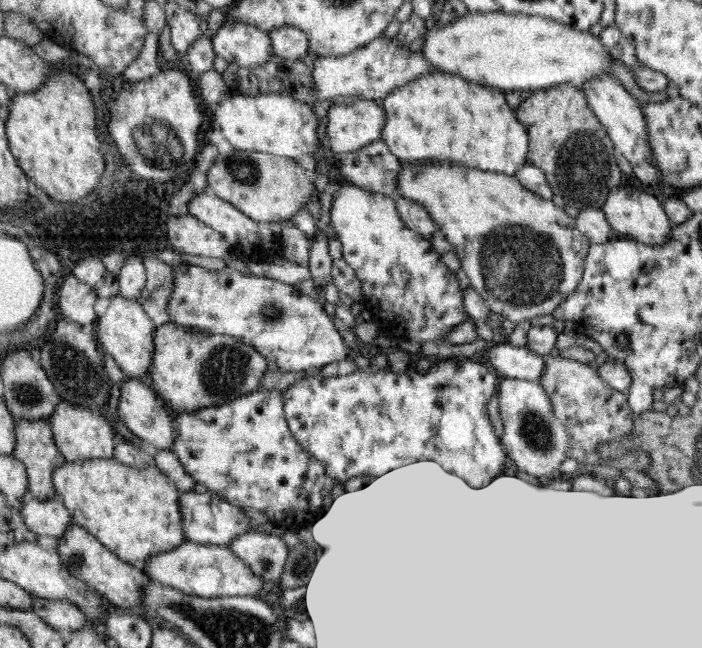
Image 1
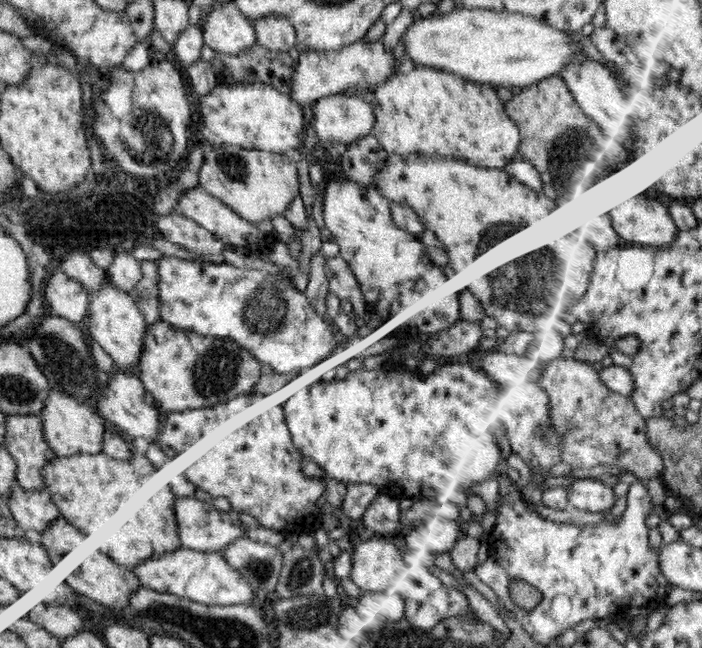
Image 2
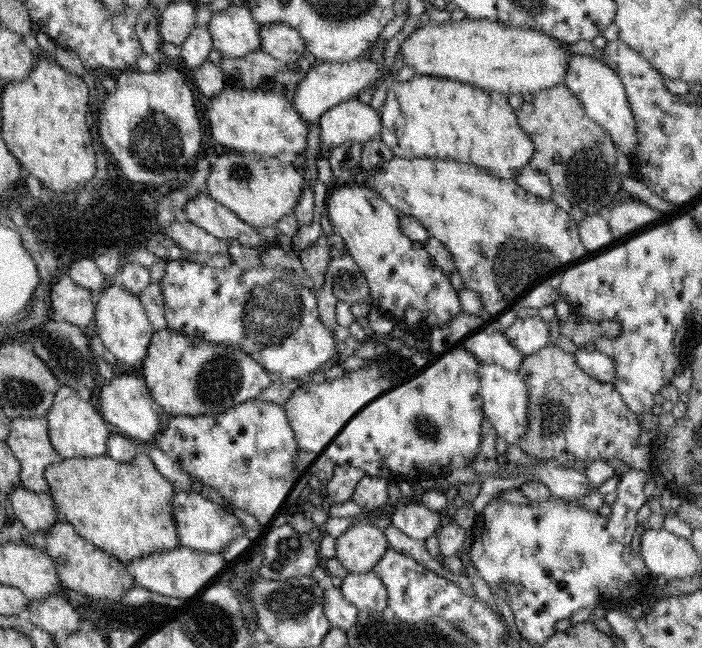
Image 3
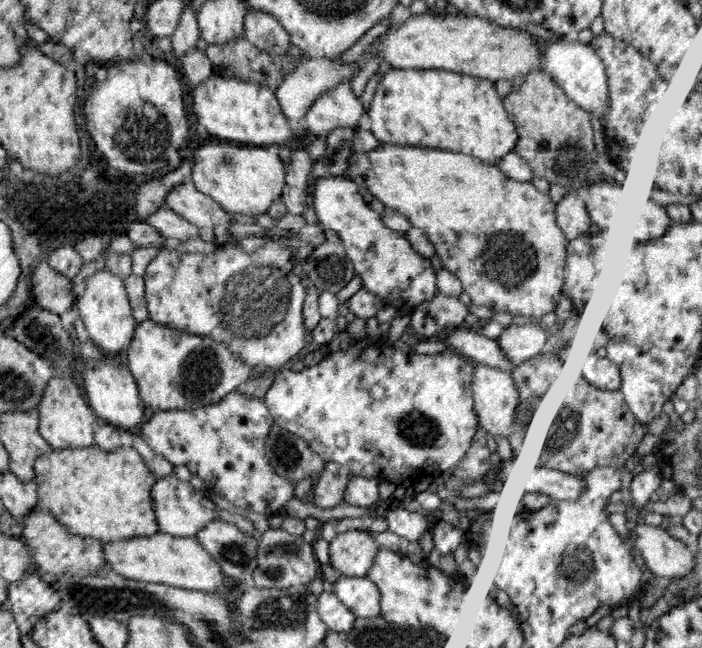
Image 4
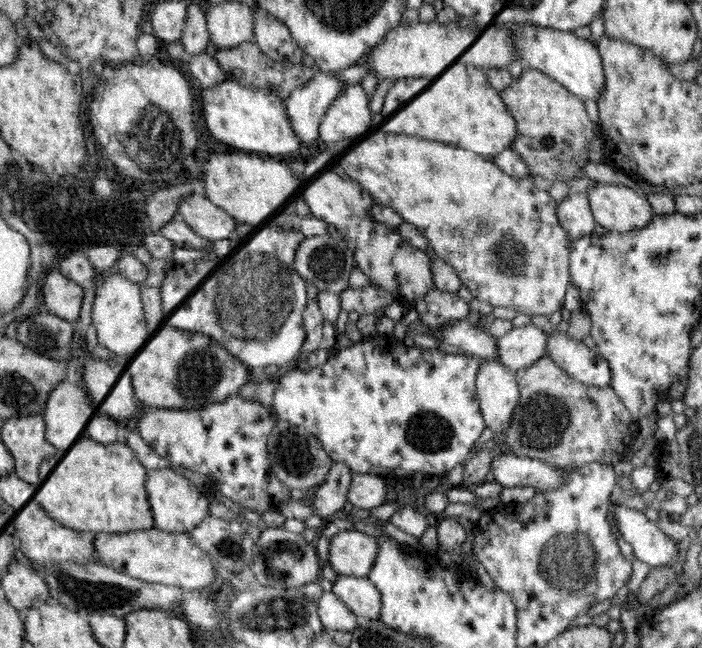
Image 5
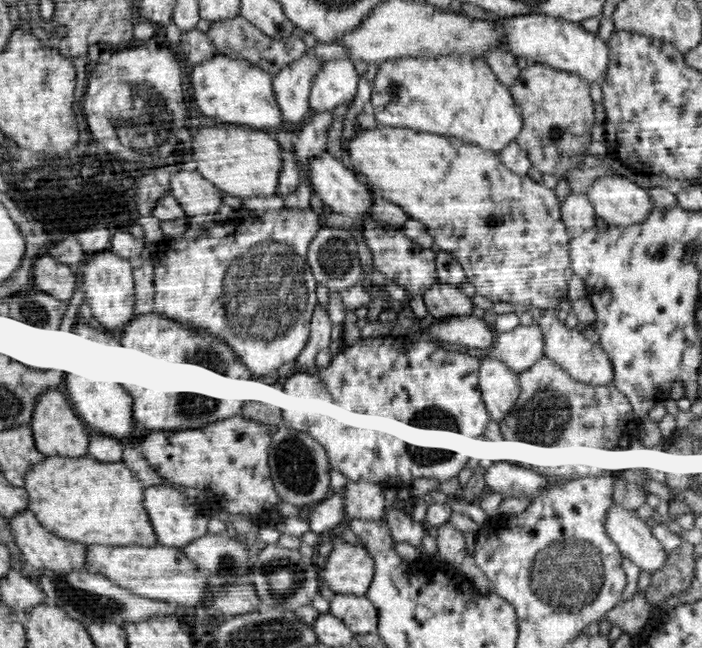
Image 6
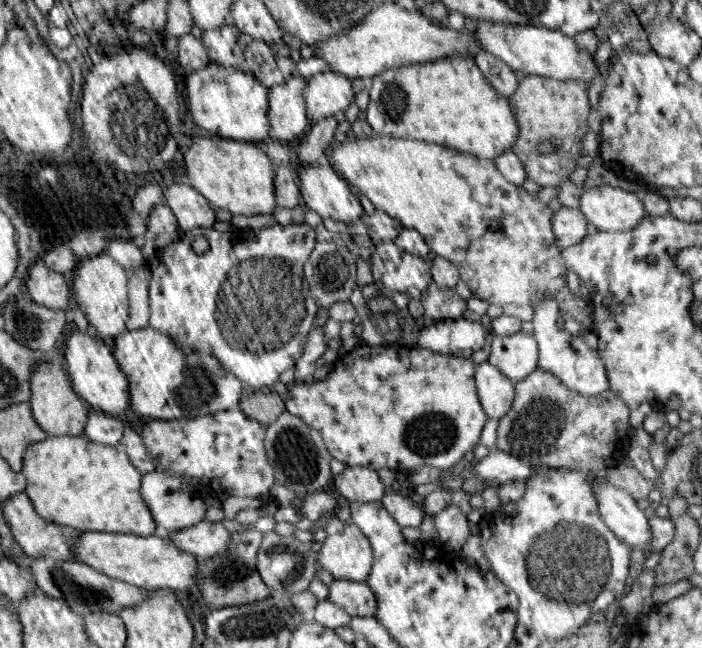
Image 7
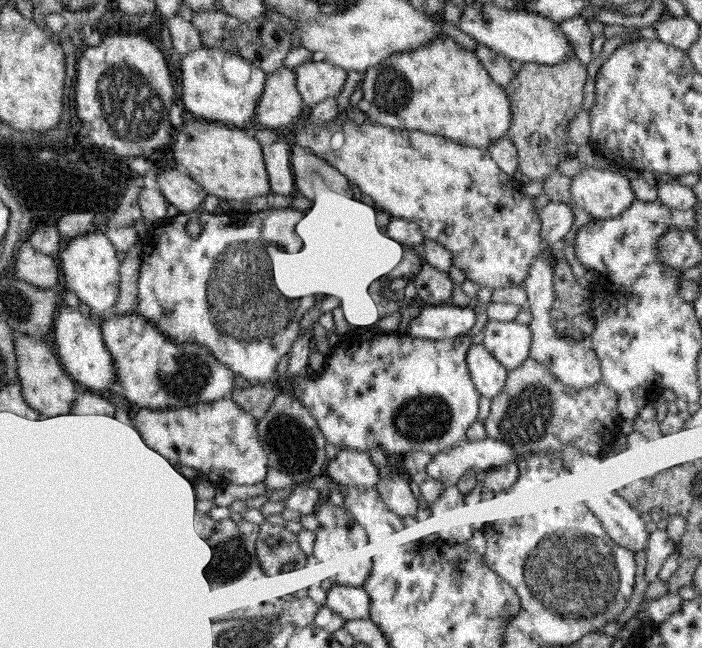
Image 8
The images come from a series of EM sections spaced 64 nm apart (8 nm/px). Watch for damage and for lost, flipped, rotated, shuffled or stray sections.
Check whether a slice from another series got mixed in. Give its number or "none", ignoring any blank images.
none

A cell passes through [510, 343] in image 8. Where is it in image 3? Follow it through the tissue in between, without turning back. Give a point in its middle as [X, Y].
[529, 336]

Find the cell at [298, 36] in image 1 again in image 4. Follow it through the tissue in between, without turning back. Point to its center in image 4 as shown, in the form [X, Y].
[262, 29]

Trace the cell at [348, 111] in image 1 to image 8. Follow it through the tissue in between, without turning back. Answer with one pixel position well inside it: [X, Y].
[318, 80]

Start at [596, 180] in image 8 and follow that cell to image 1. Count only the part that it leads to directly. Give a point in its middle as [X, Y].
[643, 218]

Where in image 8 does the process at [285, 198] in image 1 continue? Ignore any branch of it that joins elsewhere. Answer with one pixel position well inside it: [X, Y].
[228, 164]

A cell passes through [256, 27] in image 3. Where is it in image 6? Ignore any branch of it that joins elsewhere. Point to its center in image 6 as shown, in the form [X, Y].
[220, 0]

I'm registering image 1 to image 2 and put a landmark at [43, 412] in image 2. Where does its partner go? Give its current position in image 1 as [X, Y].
[49, 414]

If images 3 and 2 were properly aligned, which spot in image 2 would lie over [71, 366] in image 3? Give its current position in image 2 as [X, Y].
[61, 359]

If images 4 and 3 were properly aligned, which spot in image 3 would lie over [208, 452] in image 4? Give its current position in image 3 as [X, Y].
[223, 462]

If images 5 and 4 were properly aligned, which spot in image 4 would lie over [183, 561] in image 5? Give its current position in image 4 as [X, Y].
[182, 563]

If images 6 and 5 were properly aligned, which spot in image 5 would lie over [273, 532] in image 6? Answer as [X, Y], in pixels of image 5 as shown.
[270, 515]

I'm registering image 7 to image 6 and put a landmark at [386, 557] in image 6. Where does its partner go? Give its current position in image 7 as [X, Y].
[388, 544]

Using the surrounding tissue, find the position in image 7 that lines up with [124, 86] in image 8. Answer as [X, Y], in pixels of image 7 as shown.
[129, 100]

